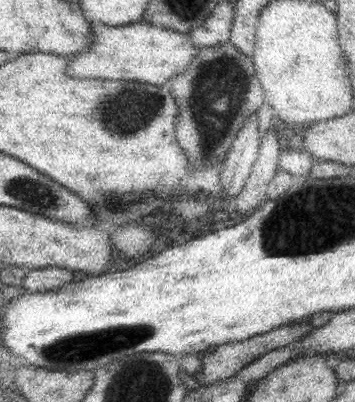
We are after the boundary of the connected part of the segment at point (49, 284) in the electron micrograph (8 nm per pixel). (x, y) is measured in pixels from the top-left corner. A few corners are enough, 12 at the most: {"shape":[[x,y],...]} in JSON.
{"shape":[[63,268],[28,270],[25,293],[56,290],[77,278]]}

